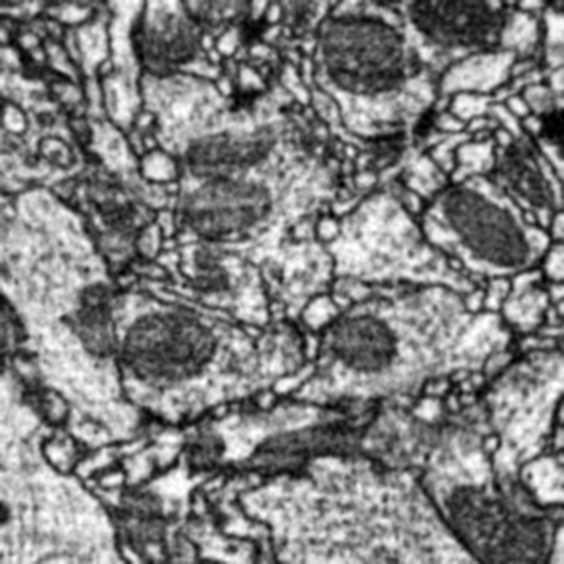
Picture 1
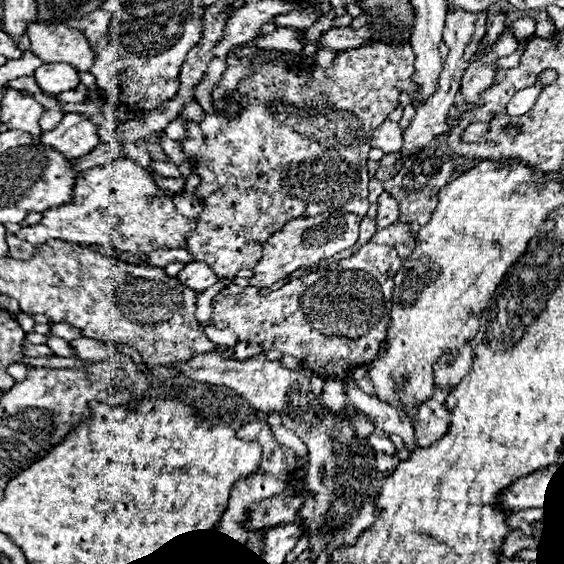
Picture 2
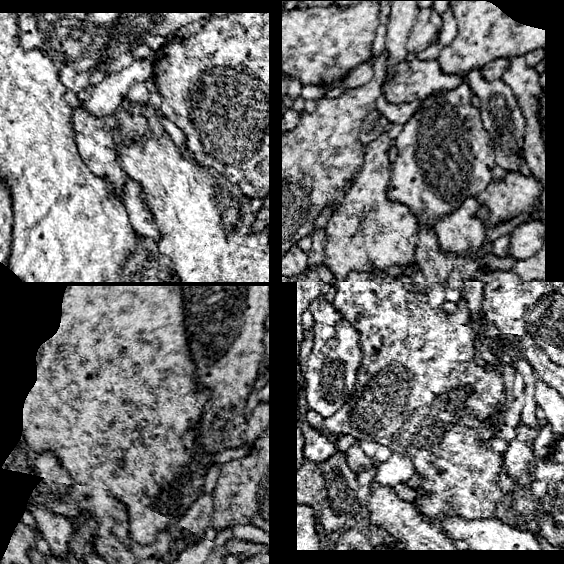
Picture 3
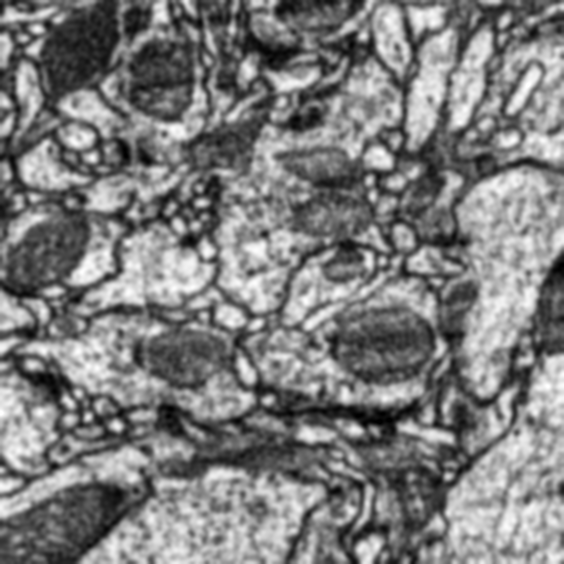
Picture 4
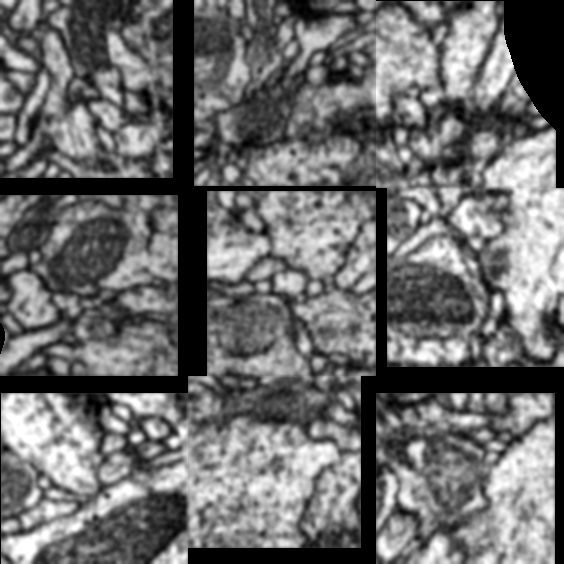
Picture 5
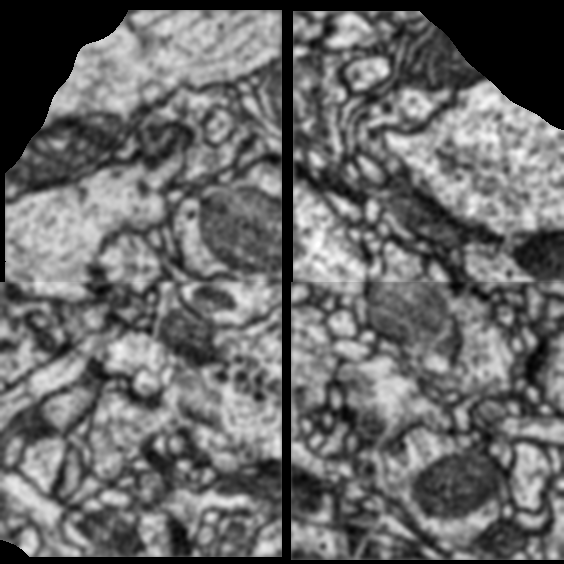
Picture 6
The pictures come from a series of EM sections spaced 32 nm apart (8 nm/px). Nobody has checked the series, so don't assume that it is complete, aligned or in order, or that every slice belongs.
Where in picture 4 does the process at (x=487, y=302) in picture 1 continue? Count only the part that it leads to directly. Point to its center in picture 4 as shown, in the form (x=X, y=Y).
(x=39, y=307)

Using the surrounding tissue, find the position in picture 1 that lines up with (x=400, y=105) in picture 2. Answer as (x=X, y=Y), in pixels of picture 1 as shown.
(x=147, y=131)

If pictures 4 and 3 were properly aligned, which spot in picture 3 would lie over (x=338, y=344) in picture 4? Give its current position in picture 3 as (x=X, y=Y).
(x=252, y=76)

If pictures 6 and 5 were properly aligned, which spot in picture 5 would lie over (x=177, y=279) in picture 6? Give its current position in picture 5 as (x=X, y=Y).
(x=441, y=225)

